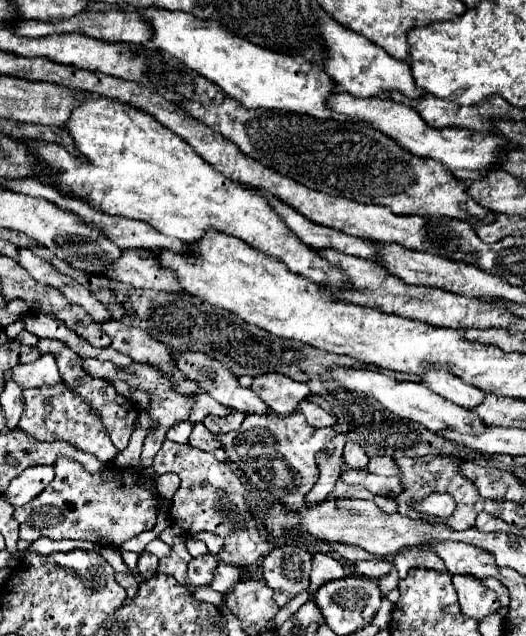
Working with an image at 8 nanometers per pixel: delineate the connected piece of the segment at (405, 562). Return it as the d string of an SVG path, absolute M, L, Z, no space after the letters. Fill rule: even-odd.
M407 550L403 554L397 554L395 560L393 560L397 572L399 572L399 578L405 578L407 572L411 568L425 568L425 570L439 570L439 572L445 572L443 570L443 560L437 558L435 552L431 550Z

